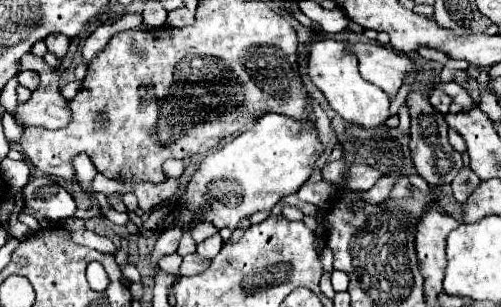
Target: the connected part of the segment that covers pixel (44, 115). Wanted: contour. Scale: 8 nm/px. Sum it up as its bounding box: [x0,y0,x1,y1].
[17,55,71,129]

